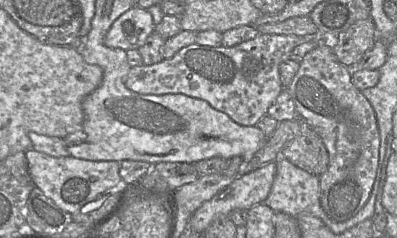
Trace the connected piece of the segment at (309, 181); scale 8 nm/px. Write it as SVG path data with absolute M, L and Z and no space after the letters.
M330 42L320 44L304 56L292 82L284 89L291 96L298 116L308 122L321 137L329 154L329 164L327 170L318 177L281 156L276 161L275 179L263 204L295 218L300 214L309 214L322 221L328 217L336 222L349 220L367 203L377 176L381 140L375 111L361 91L353 85L352 70L339 62Z

